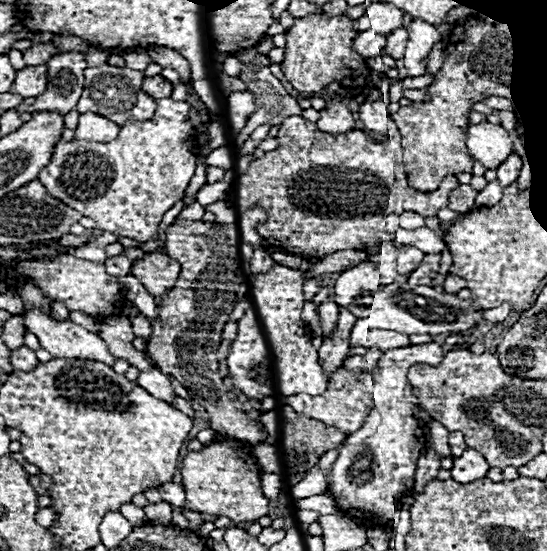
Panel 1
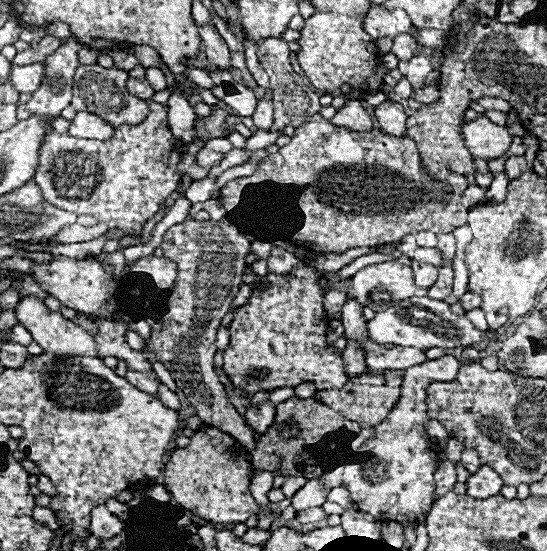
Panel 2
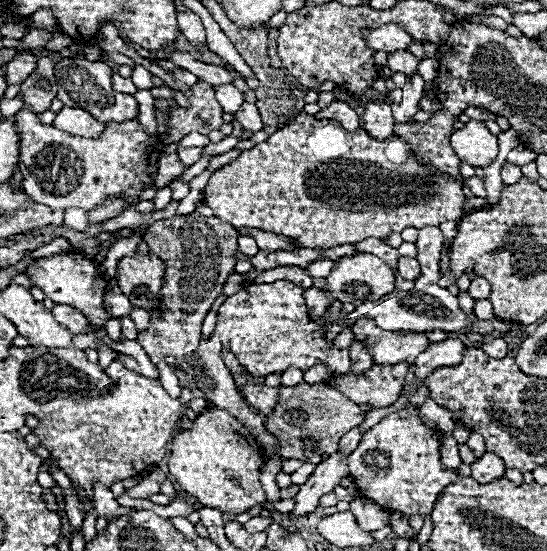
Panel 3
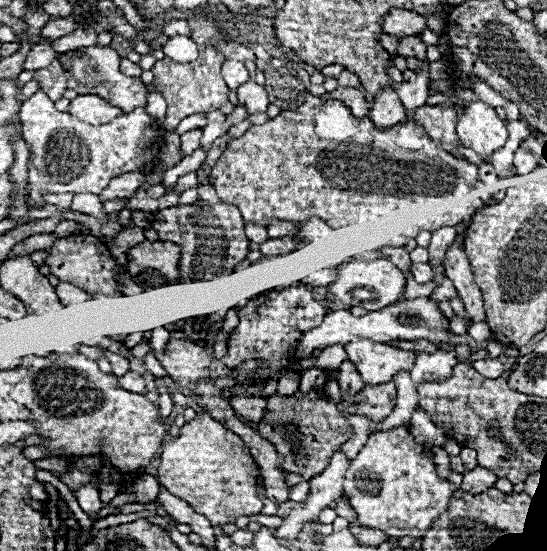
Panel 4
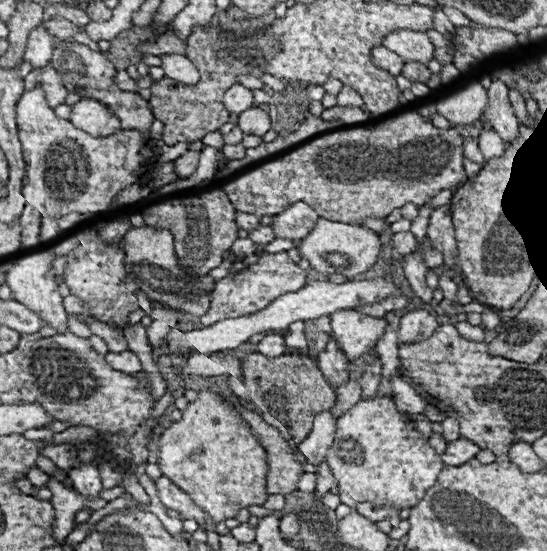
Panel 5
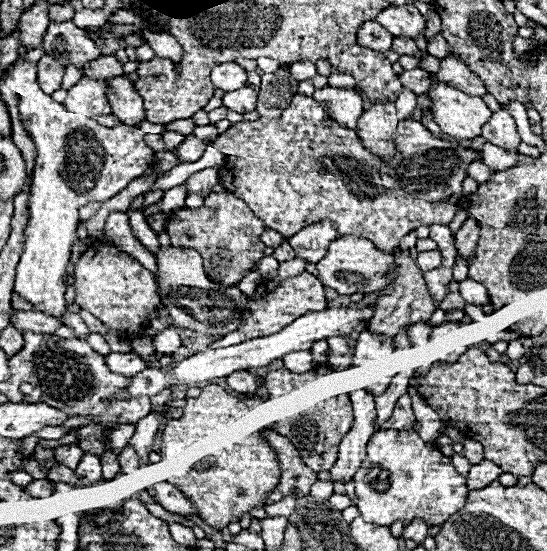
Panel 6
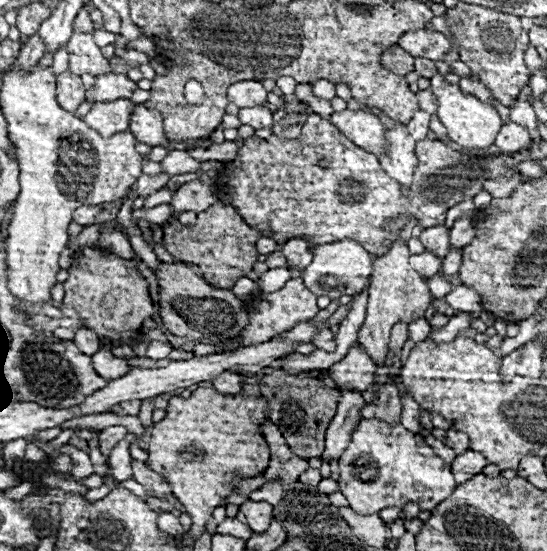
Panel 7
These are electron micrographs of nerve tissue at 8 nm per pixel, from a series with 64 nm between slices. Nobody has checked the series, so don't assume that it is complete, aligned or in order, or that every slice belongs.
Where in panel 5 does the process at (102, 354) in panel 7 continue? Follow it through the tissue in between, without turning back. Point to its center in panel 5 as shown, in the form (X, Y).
(127, 362)

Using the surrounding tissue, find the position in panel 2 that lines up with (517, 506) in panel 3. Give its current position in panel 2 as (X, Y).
(511, 519)

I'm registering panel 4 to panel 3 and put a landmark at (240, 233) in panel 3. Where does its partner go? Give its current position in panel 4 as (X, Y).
(248, 219)

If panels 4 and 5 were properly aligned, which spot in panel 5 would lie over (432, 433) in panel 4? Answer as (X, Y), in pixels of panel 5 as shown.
(415, 403)

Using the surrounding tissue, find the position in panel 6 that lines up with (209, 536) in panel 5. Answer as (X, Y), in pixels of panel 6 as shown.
(216, 543)

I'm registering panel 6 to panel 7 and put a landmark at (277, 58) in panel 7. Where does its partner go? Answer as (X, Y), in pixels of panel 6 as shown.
(260, 38)

